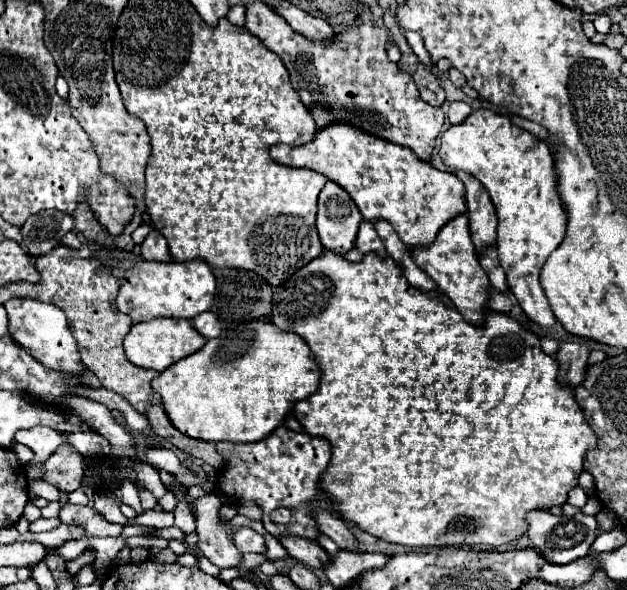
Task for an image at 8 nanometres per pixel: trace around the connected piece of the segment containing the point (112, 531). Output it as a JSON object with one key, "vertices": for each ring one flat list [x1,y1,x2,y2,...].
{"vertices":[[66,503,60,509,60,521,62,523,70,523,70,525,80,525,86,529,88,537,118,537,122,533,122,525,112,525,104,519,102,513,98,513,94,507,88,505,72,505]]}

